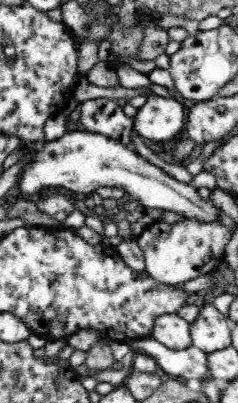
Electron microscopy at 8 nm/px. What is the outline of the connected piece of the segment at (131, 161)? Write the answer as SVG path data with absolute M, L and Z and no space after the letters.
M74 127L59 139L44 141L40 145L23 148L19 158L28 151L34 151L32 163L24 167L17 181L21 194L34 195L51 187L62 187L76 194L88 194L100 187L116 187L144 204L146 208L173 211L185 219L196 219L199 223L222 223L220 209L210 198L202 200L192 183L181 183L143 159L135 149L124 146L115 139L102 134L83 131Z

